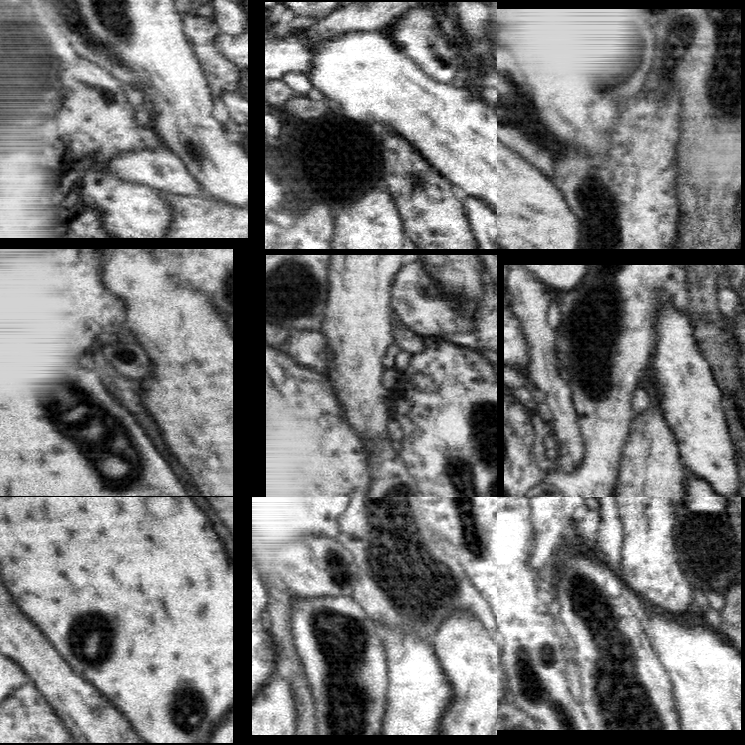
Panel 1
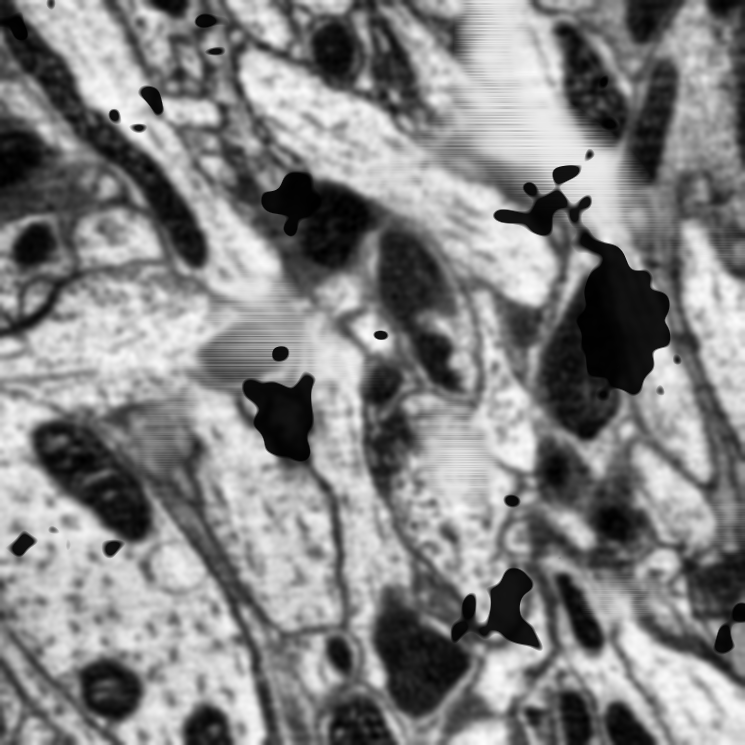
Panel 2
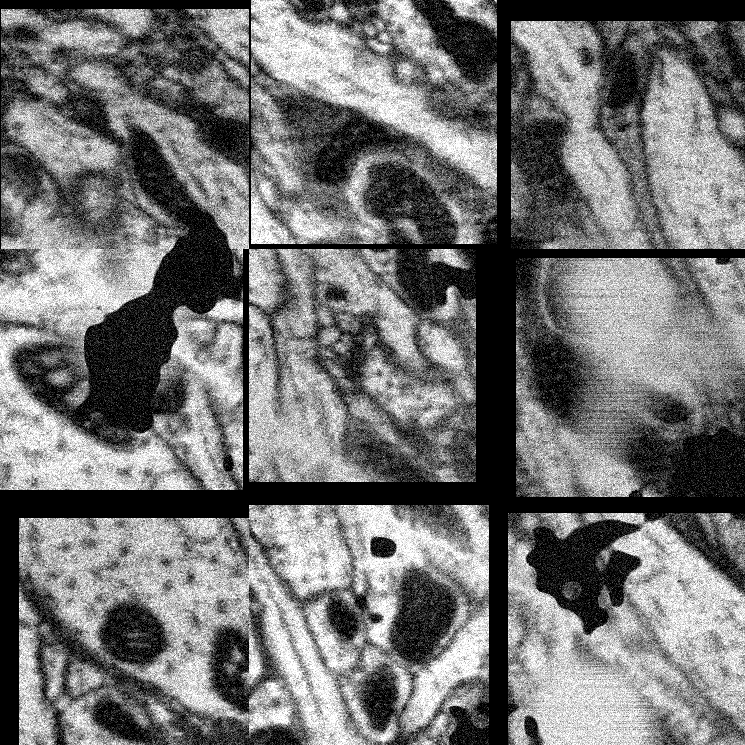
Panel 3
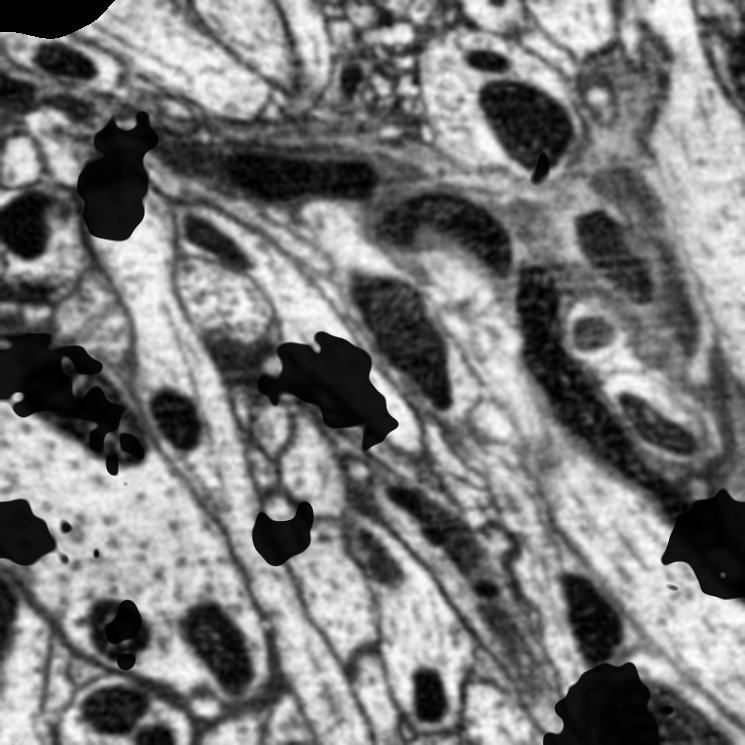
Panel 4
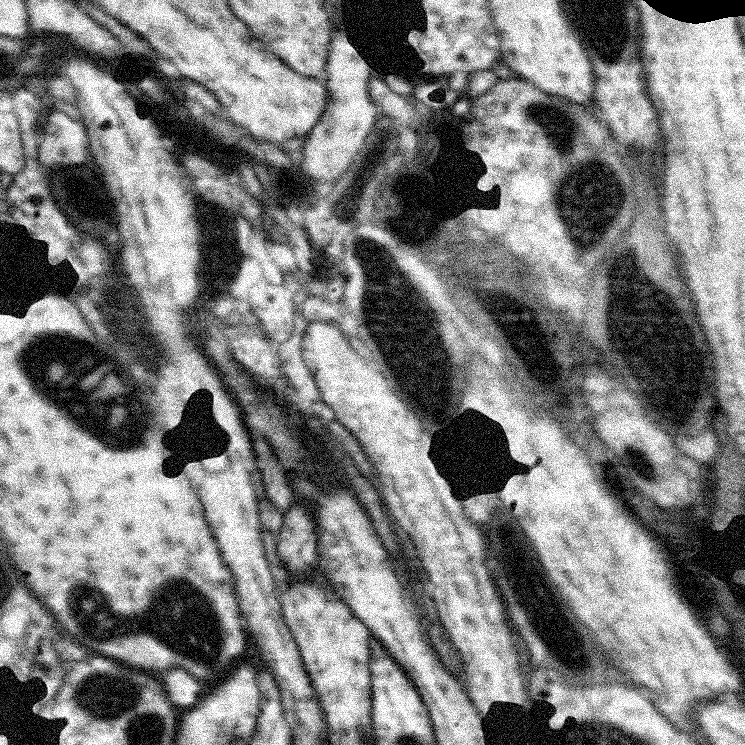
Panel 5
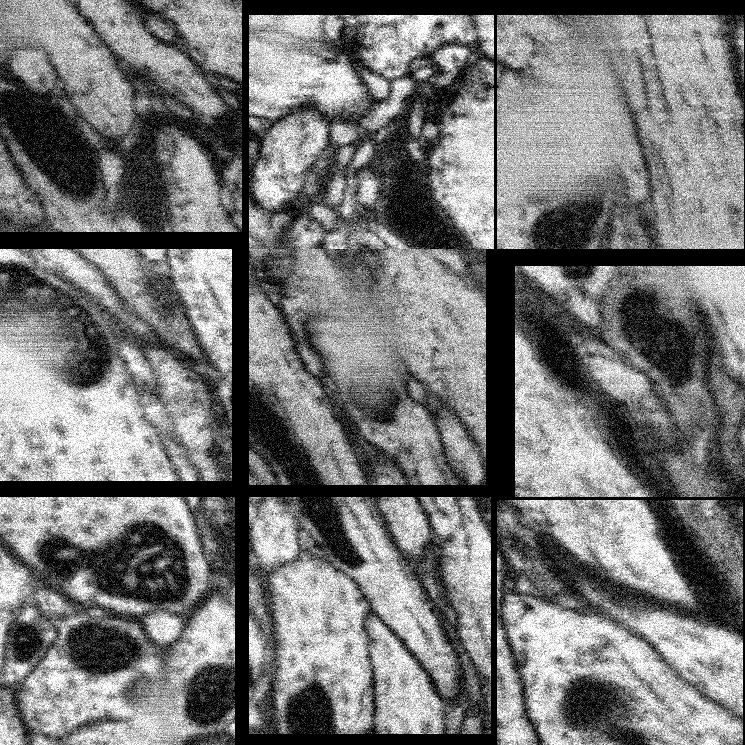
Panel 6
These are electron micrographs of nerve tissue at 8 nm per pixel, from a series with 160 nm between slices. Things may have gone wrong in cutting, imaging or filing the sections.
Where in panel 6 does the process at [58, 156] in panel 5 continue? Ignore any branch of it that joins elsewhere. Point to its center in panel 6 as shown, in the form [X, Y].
[31, 66]

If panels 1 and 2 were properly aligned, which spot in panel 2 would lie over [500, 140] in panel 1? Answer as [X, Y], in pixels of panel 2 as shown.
[490, 180]

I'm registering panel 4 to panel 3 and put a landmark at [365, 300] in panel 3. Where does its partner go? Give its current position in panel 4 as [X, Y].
[420, 363]

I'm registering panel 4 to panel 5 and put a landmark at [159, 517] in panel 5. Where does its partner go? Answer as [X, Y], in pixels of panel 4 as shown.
[163, 515]

